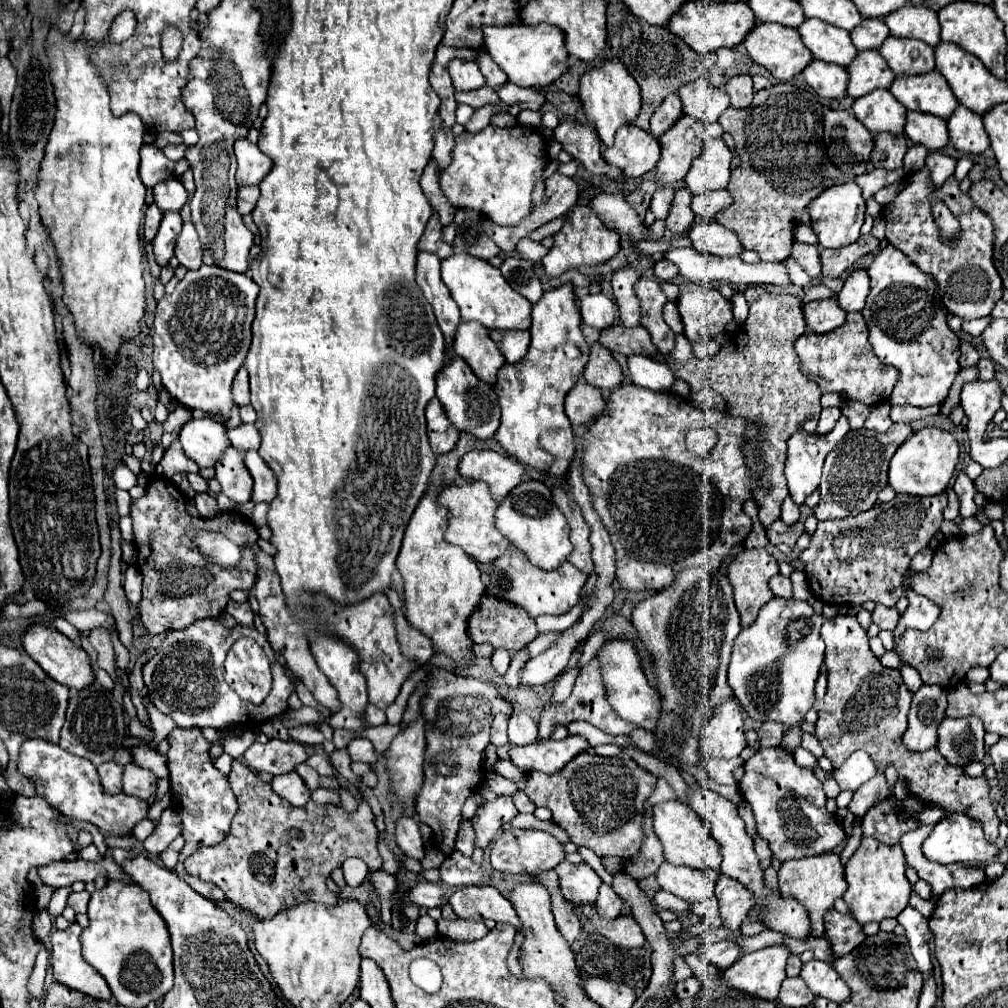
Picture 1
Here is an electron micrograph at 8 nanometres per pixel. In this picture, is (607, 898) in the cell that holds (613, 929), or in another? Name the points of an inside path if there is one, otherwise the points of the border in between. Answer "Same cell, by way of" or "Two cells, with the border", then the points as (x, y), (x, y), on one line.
Two cells, with the border (595, 903), (598, 906), (599, 918), (602, 918), (604, 921), (606, 921), (606, 919), (612, 920), (618, 918), (620, 915), (624, 913)

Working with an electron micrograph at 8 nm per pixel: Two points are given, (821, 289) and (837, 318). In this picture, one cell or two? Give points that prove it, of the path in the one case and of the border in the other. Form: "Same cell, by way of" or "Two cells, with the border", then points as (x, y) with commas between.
Two cells, with the border (803, 305), (808, 304), (812, 301), (830, 298), (833, 295)

